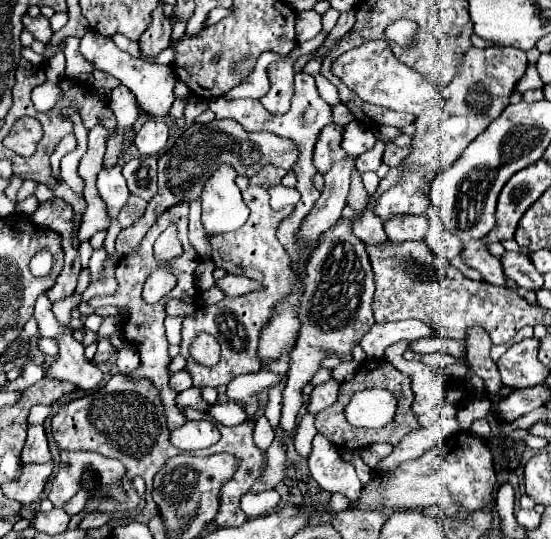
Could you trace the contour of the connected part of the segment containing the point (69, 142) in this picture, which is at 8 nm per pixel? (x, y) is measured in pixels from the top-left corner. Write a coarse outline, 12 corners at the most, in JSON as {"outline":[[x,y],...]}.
{"outline":[[65,136],[51,156],[51,166],[59,174],[59,162],[77,148],[75,136]]}

